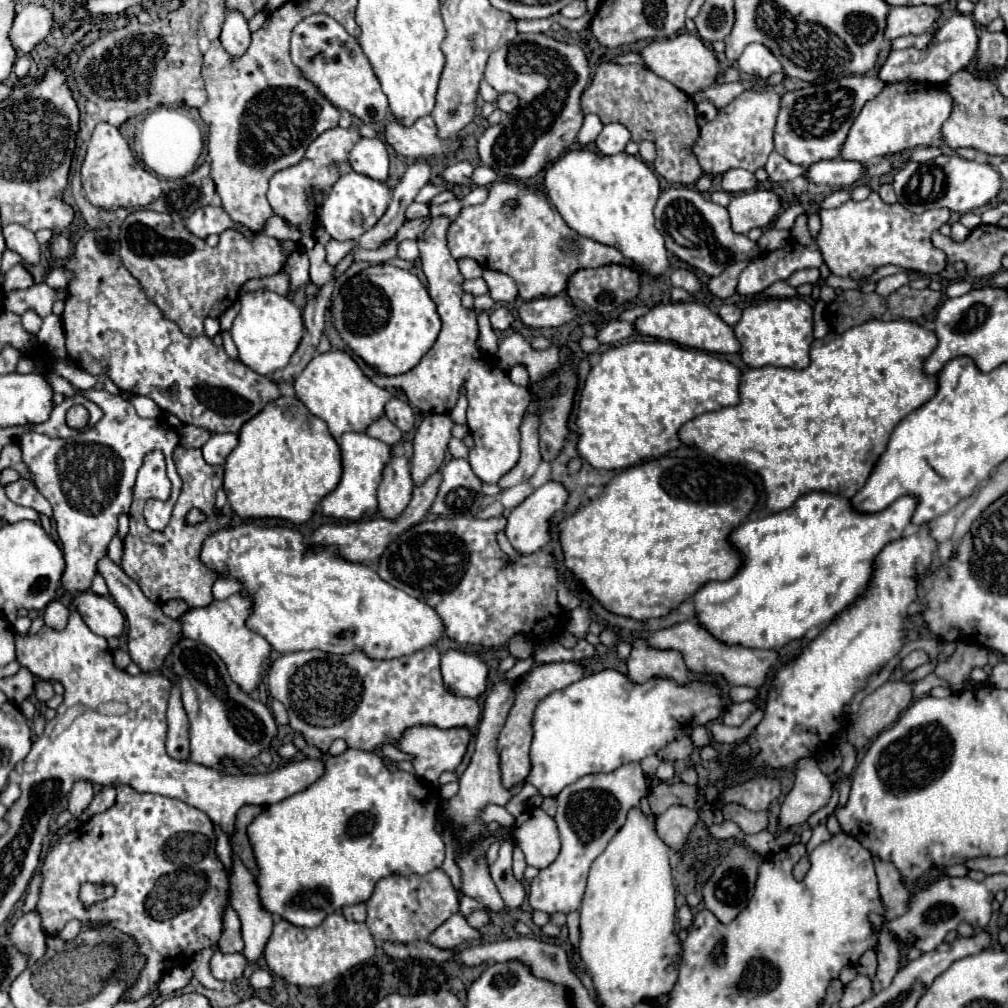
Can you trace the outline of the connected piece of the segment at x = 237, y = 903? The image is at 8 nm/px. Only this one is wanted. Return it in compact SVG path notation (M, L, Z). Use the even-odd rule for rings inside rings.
M236 856L234 870L230 876L230 892L232 906L242 922L242 938L246 944L244 956L250 964L254 964L272 934L272 916L260 906L256 880Z

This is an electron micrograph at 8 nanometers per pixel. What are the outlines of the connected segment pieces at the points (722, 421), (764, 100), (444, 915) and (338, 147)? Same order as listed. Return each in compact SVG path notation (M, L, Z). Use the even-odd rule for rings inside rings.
M870 320L844 334L830 332L812 342L810 366L804 370L748 368L740 378L740 404L696 416L678 430L678 438L684 446L702 450L720 462L740 464L760 474L768 512L786 510L808 492L852 498L870 476L894 426L936 394L936 378L922 372L922 364L936 344L934 332L908 320Z
M744 90L734 102L718 110L718 116L700 128L700 136L694 144L694 154L706 174L724 174L730 168L758 170L766 164L768 154L774 150L772 134L776 126L776 116L780 108L780 96L774 90L754 92Z
M434 868L426 876L386 876L378 880L370 900L366 900L368 916L366 926L376 940L390 942L418 942L426 940L442 922L458 912L460 892L452 886L452 880L442 868Z
M352 124L350 128L326 130L306 148L306 154L298 164L284 168L282 172L276 172L270 178L270 188L268 188L266 198L276 216L284 218L288 224L296 226L302 232L302 238L300 238L302 250L310 250L316 244L316 238L312 234L316 228L316 222L310 220L310 214L314 214L314 210L316 210L316 204L312 204L312 192L318 190L318 192L322 192L322 198L326 198L330 188L336 184L336 180L352 170L348 154L350 154L350 148L354 148L354 144L360 138L362 138L362 134L360 134L358 124ZM308 196L310 196L310 202L308 202Z

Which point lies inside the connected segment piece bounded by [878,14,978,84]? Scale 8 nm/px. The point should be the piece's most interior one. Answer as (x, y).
(955, 44)

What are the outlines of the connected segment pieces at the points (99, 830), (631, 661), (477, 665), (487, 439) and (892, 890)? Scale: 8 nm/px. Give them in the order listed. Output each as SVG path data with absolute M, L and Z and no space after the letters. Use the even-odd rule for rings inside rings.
M126 784L116 786L116 792L116 804L110 810L92 816L86 824L80 824L76 832L66 834L48 848L40 864L42 884L36 912L42 918L44 934L50 936L56 936L66 922L80 920L86 930L106 924L136 940L142 956L146 958L146 964L140 976L126 988L122 996L124 1002L140 1000L142 996L150 994L154 986L164 978L164 974L168 974L172 968L188 966L196 952L218 944L218 938L222 934L222 908L226 904L228 880L214 852L214 824L202 810L192 808L178 798L140 794ZM84 882L112 884L116 892L114 896L86 908L78 898L80 884Z
M636 640L628 658L628 676L636 684L644 684L650 678L670 678L684 686L688 682L688 670L682 654L676 650L654 650L646 640Z
M448 650L442 654L440 664L444 686L456 696L478 698L486 690L488 666L476 654Z
M438 216L432 218L432 224L426 228L424 236L418 240L424 274L428 278L430 298L438 306L438 314L442 318L442 330L436 338L436 344L428 350L428 354L420 360L420 364L406 374L400 376L375 375L372 382L381 388L402 388L412 406L416 406L422 414L449 413L456 405L462 386L466 388L468 398L468 428L474 438L474 448L470 450L468 462L474 474L486 482L496 484L500 476L512 470L520 458L520 422L524 410L530 404L530 390L526 386L518 386L508 378L508 372L500 370L494 362L494 356L484 354L478 346L478 326L476 326L476 310L468 310L460 304L464 294L462 290L462 274L458 270L458 262L452 258L446 244L446 230L450 226L450 218Z
M874 858L874 866L876 866L876 874L878 874L880 894L882 894L886 908L888 908L888 912L884 914L884 922L890 922L890 920L908 912L910 892L904 888L894 864L884 862L880 858Z

